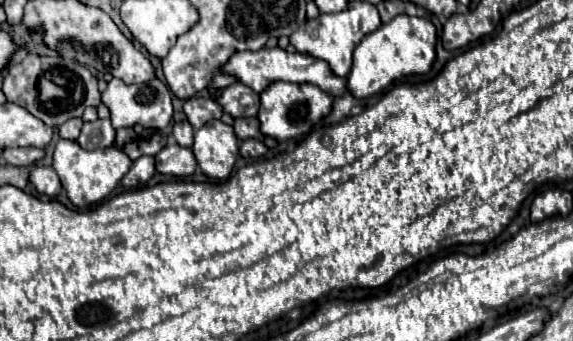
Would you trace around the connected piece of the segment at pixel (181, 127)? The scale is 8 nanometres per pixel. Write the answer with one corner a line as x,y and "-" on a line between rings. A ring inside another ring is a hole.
187,120
177,122
177,124
173,126
173,138
175,138
175,142
181,144
181,146
191,146
191,144
193,144
193,126
191,126

